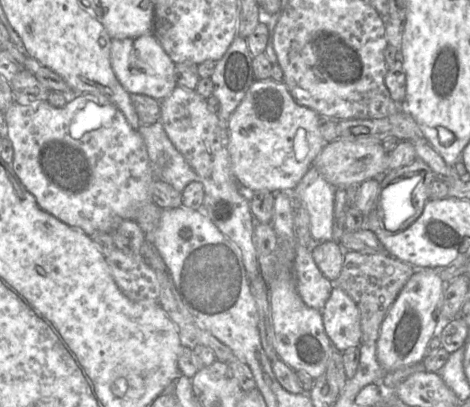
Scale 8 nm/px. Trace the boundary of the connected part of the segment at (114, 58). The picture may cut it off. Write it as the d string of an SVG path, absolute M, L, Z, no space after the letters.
M152 32L136 38L112 39L110 62L117 80L129 94L142 94L161 101L177 86L175 63Z

